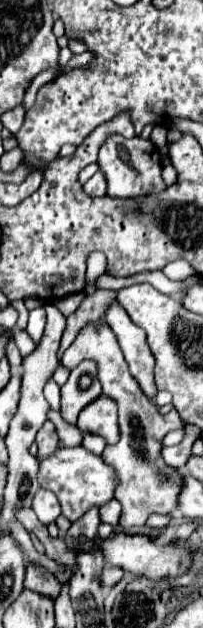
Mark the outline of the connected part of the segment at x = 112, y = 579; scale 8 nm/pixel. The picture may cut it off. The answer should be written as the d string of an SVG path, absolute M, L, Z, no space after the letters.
M105 563L105 567L103 567L103 571L101 571L101 575L99 575L99 583L103 585L103 587L113 587L113 585L117 585L121 579L123 579L123 571L121 569L111 569L107 563Z

